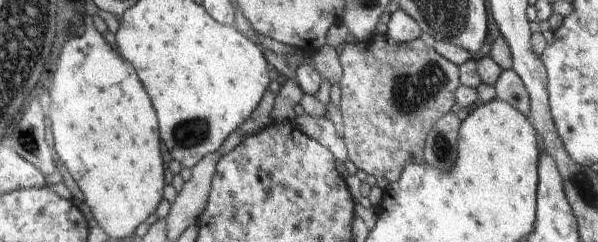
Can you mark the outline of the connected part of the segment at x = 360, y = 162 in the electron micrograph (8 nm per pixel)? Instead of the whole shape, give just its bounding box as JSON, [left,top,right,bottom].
[338,29,460,182]

